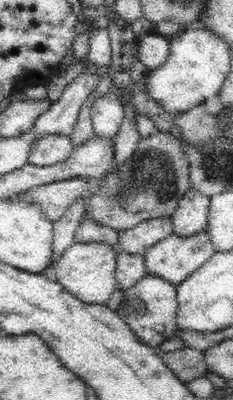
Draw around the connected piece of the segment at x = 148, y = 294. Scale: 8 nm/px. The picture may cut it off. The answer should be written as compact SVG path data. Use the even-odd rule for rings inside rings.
M148 272L132 287L125 290L124 301L116 313L136 332L136 336L142 342L157 349L159 343L173 337L173 331L177 328L177 309L176 286L164 278Z

